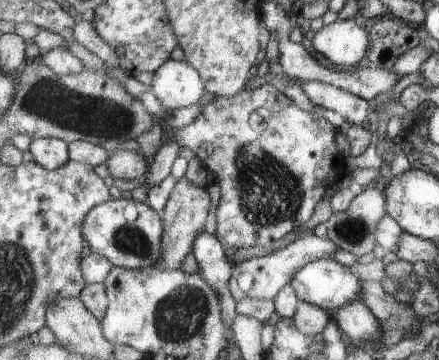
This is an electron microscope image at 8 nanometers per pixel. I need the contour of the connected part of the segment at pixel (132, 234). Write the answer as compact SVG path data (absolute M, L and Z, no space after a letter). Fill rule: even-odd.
M118 198L95 207L82 231L91 252L108 258L115 267L136 271L153 267L162 258L164 230L162 214L147 203Z

